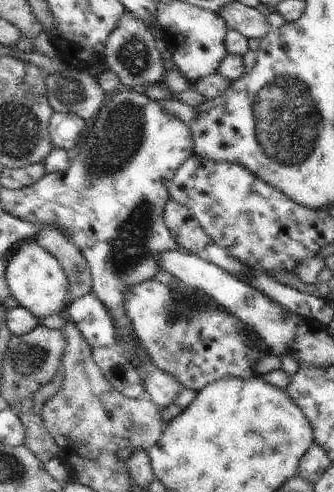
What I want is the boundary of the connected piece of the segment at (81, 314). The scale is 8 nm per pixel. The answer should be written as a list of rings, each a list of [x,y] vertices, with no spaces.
[[[92,291],[69,303],[63,314],[68,320],[74,321],[91,350],[118,344],[113,319]]]

